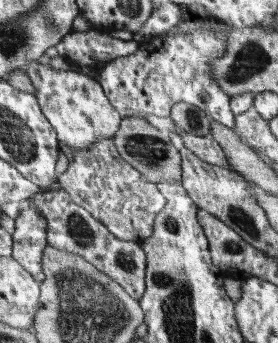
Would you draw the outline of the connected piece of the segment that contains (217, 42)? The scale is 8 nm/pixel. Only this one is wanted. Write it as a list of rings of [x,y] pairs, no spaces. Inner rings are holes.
[[[195,25],[192,31],[184,31],[180,26],[174,26],[164,36],[140,44],[136,54],[108,62],[96,78],[124,118],[144,114],[170,117],[176,105],[186,102],[202,108],[211,120],[234,130],[236,114],[231,106],[232,96],[224,92],[212,74],[212,61],[224,57],[224,53],[228,53],[228,30],[214,30],[212,26],[197,28]]]

